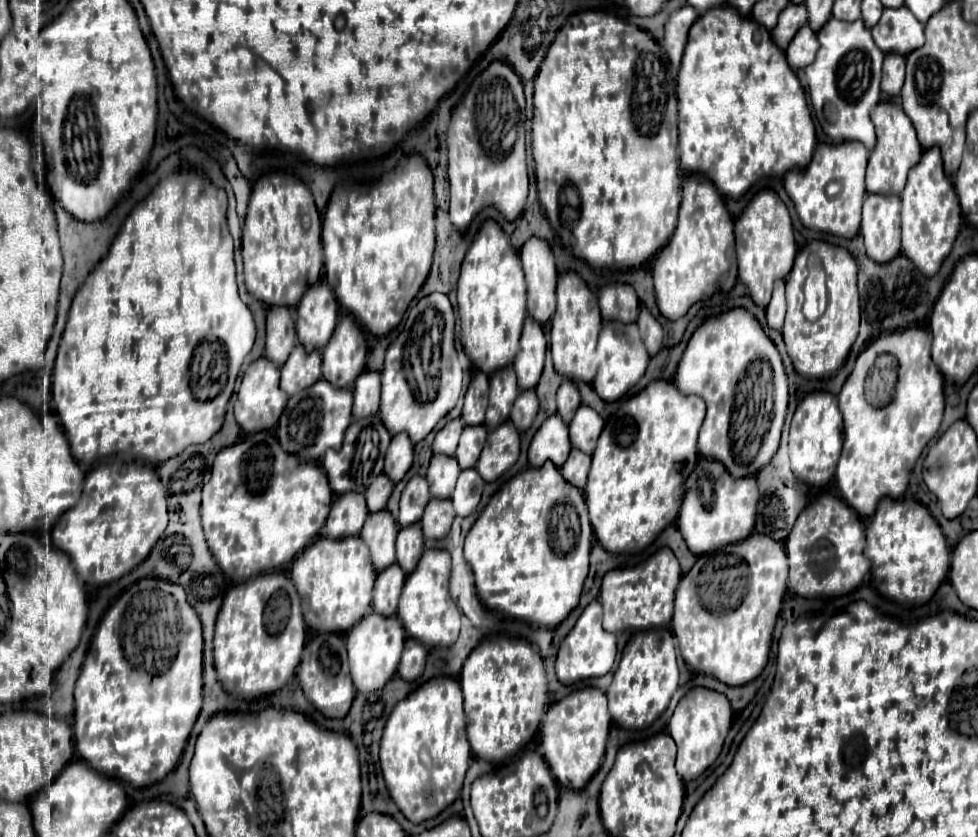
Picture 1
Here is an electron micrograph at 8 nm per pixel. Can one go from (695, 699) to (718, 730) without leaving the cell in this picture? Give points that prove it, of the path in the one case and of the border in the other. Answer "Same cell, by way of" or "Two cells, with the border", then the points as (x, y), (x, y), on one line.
Same cell, by way of (706, 715)

